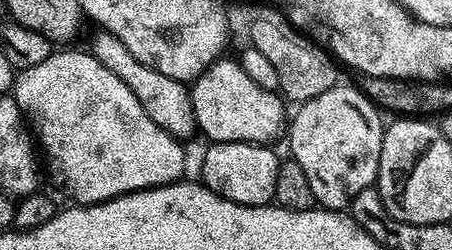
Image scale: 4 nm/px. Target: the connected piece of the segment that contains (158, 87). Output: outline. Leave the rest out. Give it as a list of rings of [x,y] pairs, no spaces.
[[[102,30],[96,33],[95,41],[89,45],[90,51],[97,58],[97,62],[101,62],[105,70],[109,70],[109,74],[117,74],[117,78],[121,78],[121,82],[125,82],[125,86],[133,90],[133,98],[141,102],[145,114],[149,114],[149,118],[153,118],[153,122],[157,122],[161,130],[165,130],[180,142],[187,142],[191,135],[196,135],[195,111],[188,85],[181,80],[165,78],[165,74],[137,62],[137,58],[129,54],[125,42],[121,42],[113,34]]]

